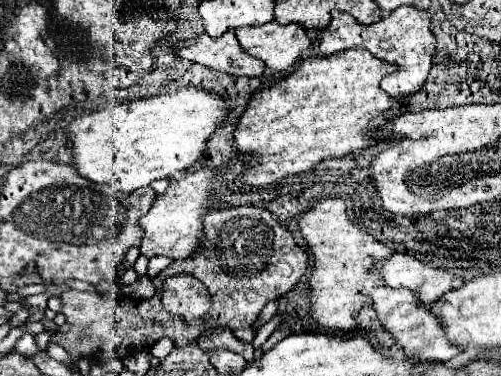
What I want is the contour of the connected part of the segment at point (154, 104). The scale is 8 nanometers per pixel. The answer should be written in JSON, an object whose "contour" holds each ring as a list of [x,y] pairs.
{"contour":[[[182,86],[170,88],[152,98],[138,98],[126,104],[96,110],[92,114],[84,114],[76,118],[67,129],[67,137],[74,149],[74,168],[80,176],[102,182],[120,190],[124,194],[134,192],[136,188],[150,186],[154,180],[164,180],[174,176],[176,172],[188,170],[194,162],[206,156],[208,142],[218,128],[224,128],[224,122],[230,114],[230,98],[228,94],[208,92],[200,86]]]}

